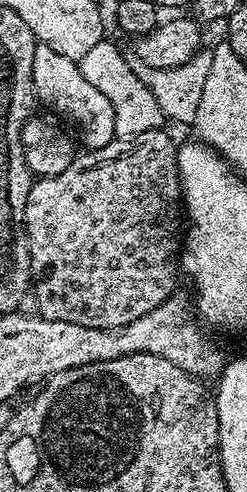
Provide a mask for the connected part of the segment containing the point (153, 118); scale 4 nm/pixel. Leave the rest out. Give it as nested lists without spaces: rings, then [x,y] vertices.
[[[107,38],[101,39],[99,44],[95,44],[85,56],[79,59],[78,65],[83,78],[111,102],[115,114],[116,135],[129,137],[147,130],[162,129],[166,125],[167,119],[159,108],[157,100],[145,84],[139,80],[135,72],[127,66],[122,49],[119,50],[109,41],[110,39]]]

